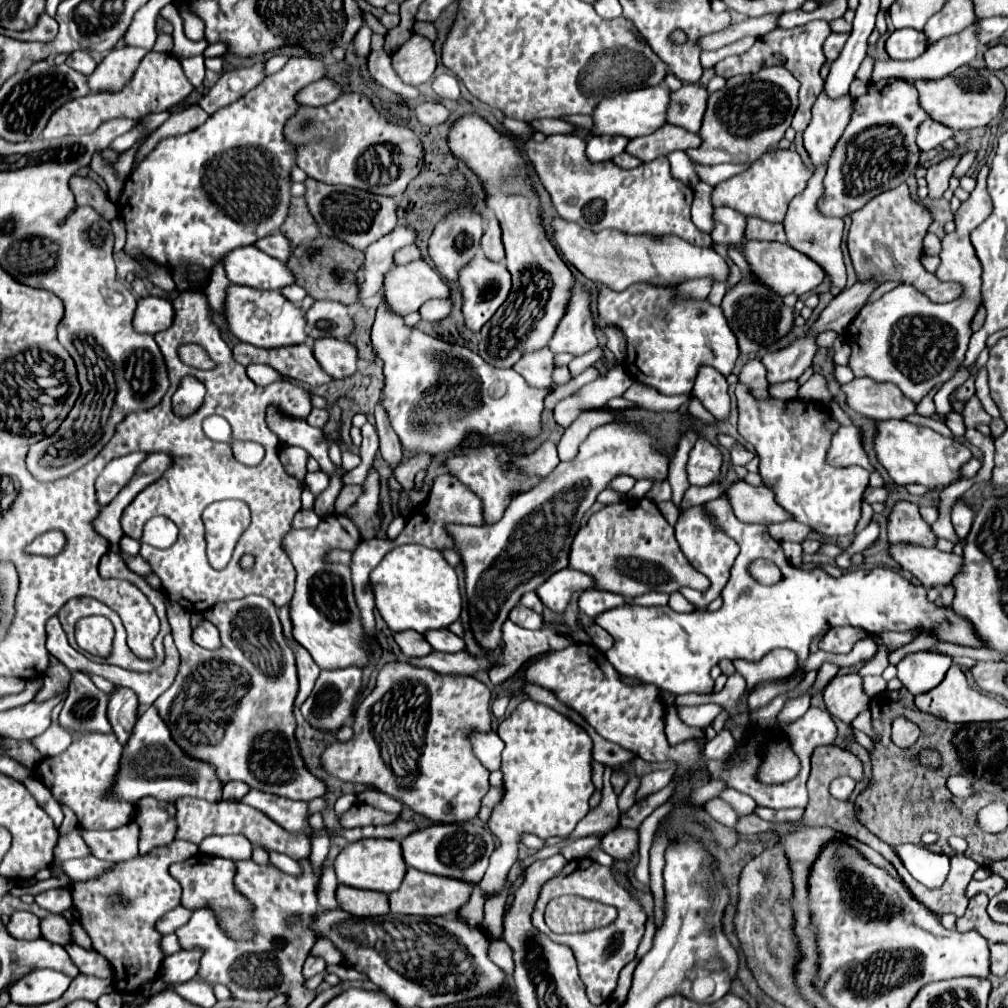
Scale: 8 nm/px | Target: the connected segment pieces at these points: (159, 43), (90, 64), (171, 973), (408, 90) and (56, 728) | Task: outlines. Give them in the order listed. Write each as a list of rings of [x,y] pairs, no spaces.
[[[158,33],[158,37],[156,37],[156,43],[154,43],[154,49],[152,49],[152,51],[158,51],[158,53],[170,53],[172,49],[172,36],[166,33]]]
[[[76,51],[72,53],[72,57],[68,57],[68,67],[72,67],[74,71],[82,73],[82,75],[90,75],[96,69],[96,61],[92,59],[92,55],[88,51]]]
[[[178,951],[164,959],[160,967],[160,977],[170,983],[184,983],[196,977],[196,967],[200,961],[200,951]]]
[[[372,51],[368,57],[368,69],[372,77],[384,85],[390,91],[396,91],[398,95],[404,95],[404,99],[416,99],[420,93],[412,85],[406,85],[396,71],[392,69],[392,57],[386,51]]]
[[[53,722],[43,734],[33,739],[33,743],[42,753],[42,757],[54,757],[68,749],[68,745],[72,743],[72,736],[58,723]]]

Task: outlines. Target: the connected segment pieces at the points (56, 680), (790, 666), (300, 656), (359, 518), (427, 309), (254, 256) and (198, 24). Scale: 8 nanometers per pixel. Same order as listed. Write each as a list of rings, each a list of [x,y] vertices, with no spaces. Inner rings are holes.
[[[50,657],[50,667],[46,671],[48,677],[44,677],[44,687],[40,689],[40,693],[36,695],[36,701],[44,701],[48,697],[52,697],[54,693],[60,691],[60,687],[64,687],[70,679],[70,671],[56,661],[56,657]]]
[[[777,648],[758,662],[735,659],[733,665],[736,671],[744,676],[748,687],[754,687],[761,681],[790,675],[796,669],[797,662],[795,653],[789,649]]]
[[[290,641],[290,647],[294,649],[296,655],[296,665],[298,665],[298,679],[300,679],[300,691],[298,697],[304,703],[308,699],[308,695],[314,689],[314,683],[320,675],[320,669],[316,667],[314,659],[308,655],[308,651],[304,651],[304,647],[300,647],[296,641]]]
[[[372,469],[368,479],[362,485],[364,487],[362,497],[350,509],[346,509],[346,515],[360,529],[362,539],[374,537],[376,535],[376,527],[380,523],[380,517],[378,517],[378,485],[380,485],[380,477]]]
[[[432,299],[432,301],[424,303],[424,307],[420,309],[420,315],[424,321],[442,321],[442,319],[450,317],[450,313],[452,313],[450,299]]]
[[[238,247],[222,259],[226,275],[236,285],[248,285],[254,289],[284,289],[296,283],[294,273],[286,263],[266,255],[258,247]]]
[[[178,9],[178,13],[182,13],[182,17],[184,17],[184,33],[186,33],[186,37],[192,39],[192,41],[204,39],[204,21],[196,19],[196,15],[190,13],[188,9]]]

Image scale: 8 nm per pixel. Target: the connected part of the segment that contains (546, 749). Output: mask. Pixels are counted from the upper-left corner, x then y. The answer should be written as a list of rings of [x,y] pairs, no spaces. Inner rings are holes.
[[[526,699],[500,723],[496,733],[506,745],[500,767],[504,773],[504,795],[488,819],[490,831],[500,839],[500,847],[492,853],[490,867],[480,881],[486,901],[504,889],[508,871],[518,857],[520,835],[534,833],[542,839],[570,835],[576,823],[590,811],[588,799],[594,793],[590,781],[592,739],[554,709]]]

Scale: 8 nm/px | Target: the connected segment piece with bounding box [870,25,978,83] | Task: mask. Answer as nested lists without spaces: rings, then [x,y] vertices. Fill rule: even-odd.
[[[976,25],[968,27],[968,31],[962,31],[960,35],[952,35],[948,39],[942,39],[940,43],[932,45],[924,55],[920,55],[920,57],[916,57],[912,61],[877,60],[870,81],[875,83],[880,79],[892,77],[912,79],[912,81],[932,81],[932,79],[942,79],[944,75],[954,73],[958,67],[968,65],[976,57],[976,53],[978,53],[978,43],[976,43],[976,35],[974,35],[974,27]]]

